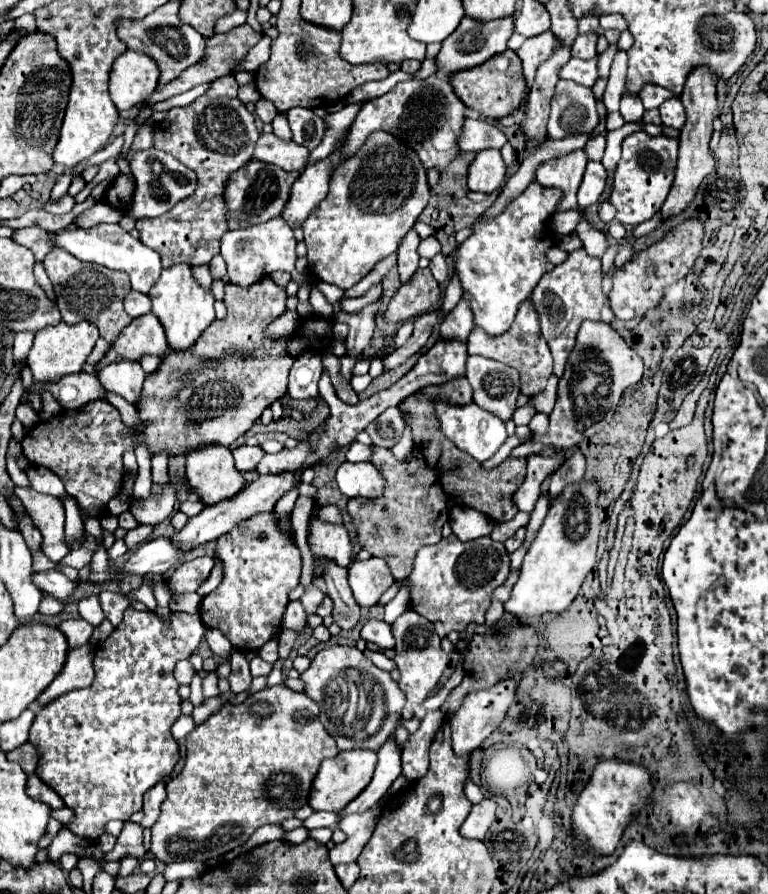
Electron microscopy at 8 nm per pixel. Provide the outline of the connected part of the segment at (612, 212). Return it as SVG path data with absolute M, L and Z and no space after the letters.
M606 199L606 201L600 201L600 209L598 209L598 217L608 225L614 217L616 217L616 209L614 209L614 205L610 203L610 199Z

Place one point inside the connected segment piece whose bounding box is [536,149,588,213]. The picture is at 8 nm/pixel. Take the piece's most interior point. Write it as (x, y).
(565, 173)

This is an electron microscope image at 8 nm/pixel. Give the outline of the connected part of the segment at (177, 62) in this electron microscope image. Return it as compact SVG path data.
M168 1L166 5L158 7L154 13L146 15L144 19L138 19L138 21L118 19L116 21L116 33L118 33L120 41L124 41L128 49L146 53L148 57L152 57L156 61L158 71L160 71L158 87L164 87L166 83L176 79L184 69L194 65L204 55L204 37L190 25L180 23L178 5L180 5L178 1Z

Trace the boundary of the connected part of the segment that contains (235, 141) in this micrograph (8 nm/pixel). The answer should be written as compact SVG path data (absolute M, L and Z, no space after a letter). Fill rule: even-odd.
M202 95L186 107L168 111L166 121L154 125L154 147L174 155L198 175L196 191L188 199L180 201L180 205L172 207L172 211L156 219L142 217L136 221L140 241L162 257L164 267L178 263L206 265L220 251L220 239L228 231L222 197L224 181L232 171L240 169L252 159L258 137L260 133L254 117L240 99L218 97L212 101L210 97Z

